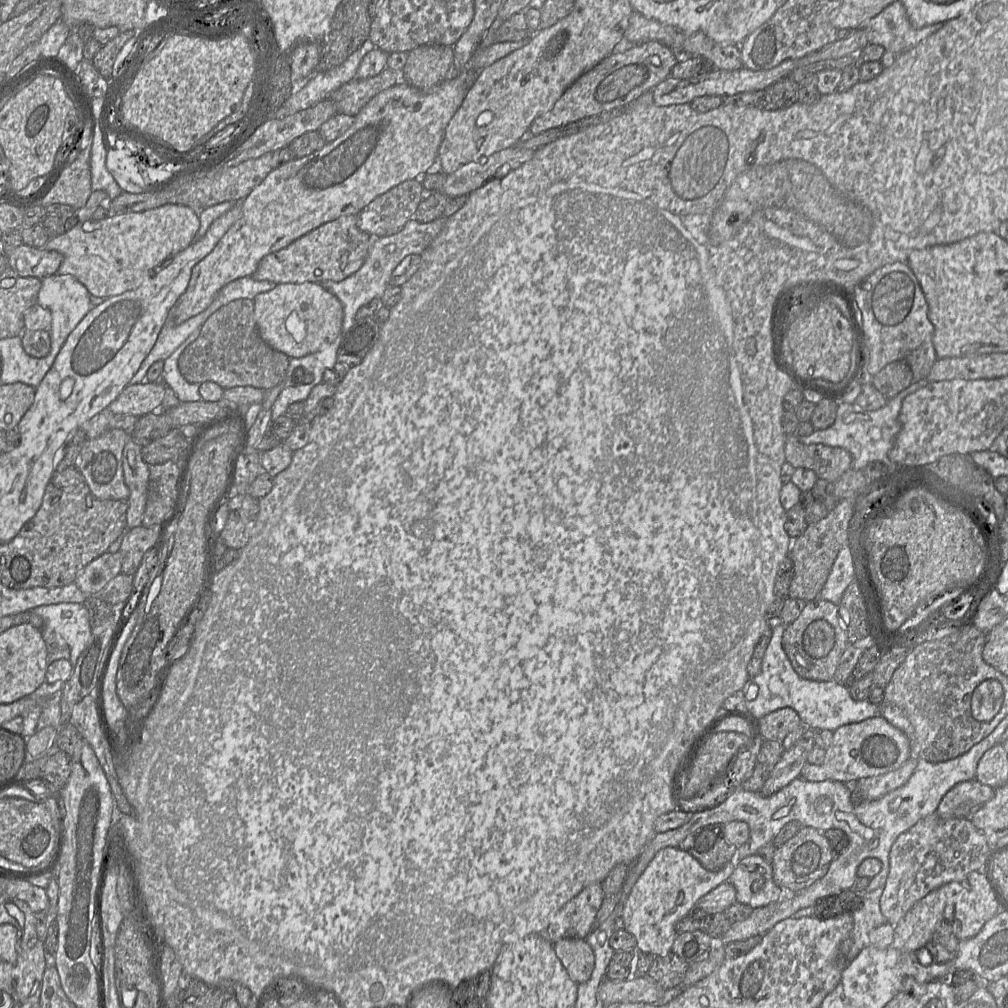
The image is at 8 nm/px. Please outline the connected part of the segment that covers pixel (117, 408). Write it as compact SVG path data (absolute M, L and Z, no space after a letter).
M161 380L157 382L130 383L108 406L108 409L114 414L128 414L136 417L158 411L166 387Z

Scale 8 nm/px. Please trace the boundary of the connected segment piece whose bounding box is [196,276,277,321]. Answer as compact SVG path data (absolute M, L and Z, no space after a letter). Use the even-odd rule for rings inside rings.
M252 276L236 279L226 284L216 294L211 304L196 315L196 318L202 315L203 321L206 321L214 312L231 301L243 298L253 300L257 294L272 290L276 285L271 281L258 281Z

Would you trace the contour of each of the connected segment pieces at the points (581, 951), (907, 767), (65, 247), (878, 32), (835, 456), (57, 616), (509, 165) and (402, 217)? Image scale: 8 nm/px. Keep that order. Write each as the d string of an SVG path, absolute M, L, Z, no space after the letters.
M564 938L553 943L553 947L573 981L579 984L590 978L595 956L585 939Z
M910 757L902 766L894 771L847 782L845 785L853 794L854 801L878 800L889 792L906 784L914 773L917 763L916 758Z
M92 191L85 206L76 211L77 225L49 238L43 247L63 255L57 274L76 277L97 298L109 298L138 288L194 242L200 226L199 211L176 203L92 220L96 208L105 205L108 200L105 191Z
M896 1L868 21L862 29L868 36L869 44L881 45L886 51L900 55L917 46L942 25L936 23L922 28L914 27L902 2Z
M795 434L786 437L785 457L793 467L812 470L819 479L832 484L853 467L847 450L824 444L804 444Z
M57 603L41 605L31 613L40 616L44 628L60 634L70 648L69 661L74 666L81 653L92 642L92 631L87 609L82 603Z
M512 146L464 164L453 173L446 175L440 191L450 197L468 196L488 180L506 174L532 159L535 151Z
M421 179L404 181L372 200L357 215L357 226L360 230L370 234L374 238L395 234L409 220L414 219L414 214L425 194L428 193L425 192Z

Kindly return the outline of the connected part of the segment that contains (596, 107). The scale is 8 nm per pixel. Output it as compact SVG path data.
M646 41L623 52L612 52L576 79L549 111L536 117L529 127L528 135L538 135L552 128L629 105L667 79L683 55L659 41Z

